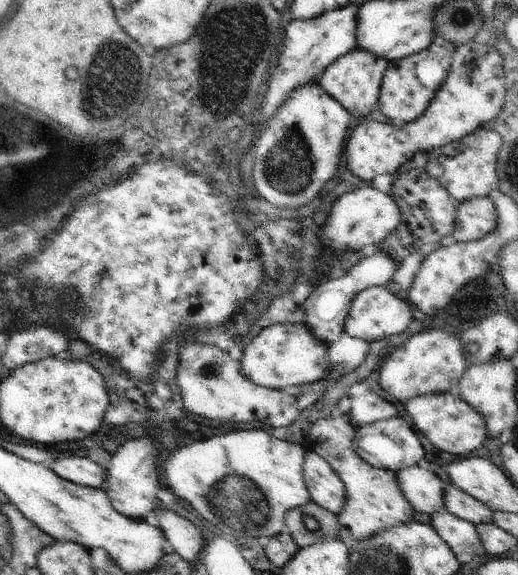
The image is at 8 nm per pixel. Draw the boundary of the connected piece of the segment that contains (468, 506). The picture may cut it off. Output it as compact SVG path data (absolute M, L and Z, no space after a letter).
M448 484L445 488L444 506L447 512L471 524L493 523L494 511L491 508L453 484Z

